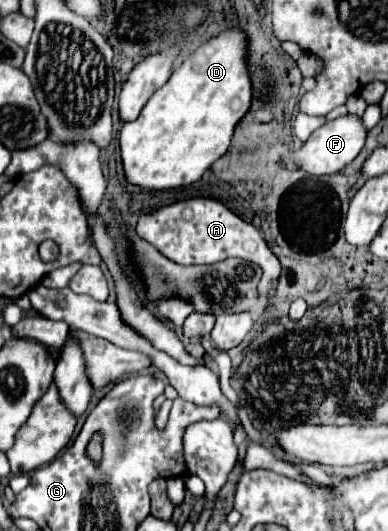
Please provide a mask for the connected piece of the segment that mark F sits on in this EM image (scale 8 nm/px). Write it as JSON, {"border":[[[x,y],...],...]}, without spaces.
{"border":[[[349,114],[345,118],[327,122],[319,130],[315,130],[311,134],[311,138],[307,142],[303,142],[299,150],[293,152],[293,162],[295,162],[297,170],[303,170],[305,174],[311,174],[311,176],[335,174],[341,168],[345,168],[351,160],[357,158],[357,154],[361,152],[361,148],[365,144],[365,138],[367,138],[367,134],[365,134],[363,122],[359,118],[355,118],[353,114]]]}

